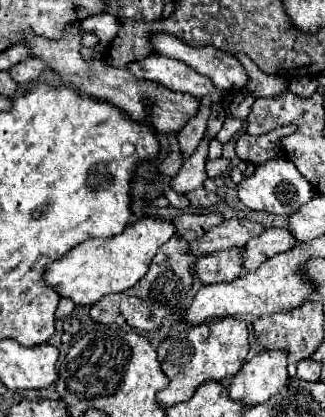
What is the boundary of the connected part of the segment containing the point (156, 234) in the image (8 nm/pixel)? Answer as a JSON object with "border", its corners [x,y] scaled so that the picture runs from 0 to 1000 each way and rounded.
{"border":[[[446,520],[385,544],[378,559],[329,573],[268,573],[218,597],[194,621],[157,631],[138,650],[138,674],[175,693],[188,712],[225,717],[237,731],[286,731],[317,707],[378,703],[403,693],[458,645],[465,621],[502,583],[538,559],[526,530]]]}

